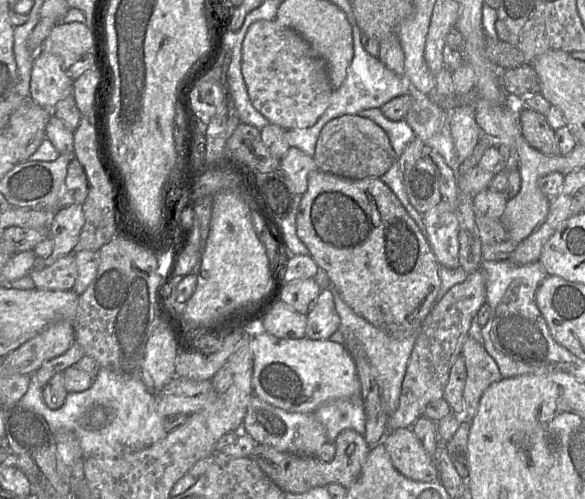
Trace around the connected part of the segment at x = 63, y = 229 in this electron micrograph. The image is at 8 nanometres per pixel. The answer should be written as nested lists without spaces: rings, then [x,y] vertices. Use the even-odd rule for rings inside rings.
[[[82,204],[60,208],[50,223],[50,238],[53,239],[54,249],[46,258],[37,257],[33,269],[45,268],[59,258],[74,253],[84,224]]]

